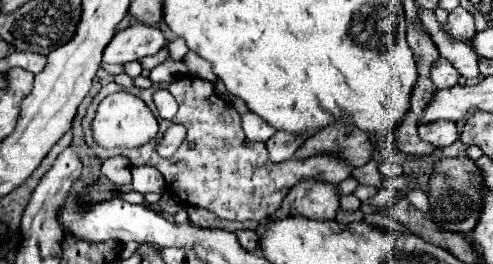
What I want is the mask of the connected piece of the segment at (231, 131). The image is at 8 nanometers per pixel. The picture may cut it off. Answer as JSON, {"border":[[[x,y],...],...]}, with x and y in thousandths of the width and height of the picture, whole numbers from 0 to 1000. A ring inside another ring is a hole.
{"border":[[[365,292],[365,299],[353,299],[345,314],[308,314],[308,330],[300,330],[300,337],[284,337],[272,322],[256,337],[256,330],[243,330],[235,314],[211,322],[199,345],[199,360],[187,375],[187,390],[178,398],[174,436],[166,451],[170,534],[195,580],[199,602],[215,610],[227,595],[227,580],[203,564],[183,511],[183,458],[187,458],[187,428],[195,420],[199,390],[223,352],[260,345],[260,352],[272,352],[276,367],[284,367],[292,390],[300,390],[308,428],[316,428],[316,398],[312,398],[308,360],[320,337],[341,337],[357,367],[357,383],[365,398],[357,443],[349,458],[320,443],[325,496],[320,496],[316,534],[304,534],[300,549],[284,557],[280,572],[272,572],[272,564],[268,572],[239,572],[235,587],[260,595],[268,610],[268,625],[316,633],[333,663],[337,701],[349,708],[353,731],[361,731],[369,754],[377,739],[381,777],[414,784],[422,799],[438,807],[446,830],[535,837],[540,822],[560,807],[560,792],[568,792],[576,746],[609,678],[617,678],[617,670],[645,670],[649,678],[653,670],[657,686],[690,693],[702,670],[710,670],[710,655],[718,648],[710,625],[698,625],[698,610],[690,610],[690,595],[621,595],[621,610],[588,602],[588,610],[572,610],[572,617],[544,610],[544,557],[535,542],[495,549],[499,519],[491,496],[487,428],[462,383],[454,383],[450,367],[438,360],[434,322],[426,307],[406,299],[406,292]],[[349,466],[373,473],[381,489],[381,519],[349,595],[333,602],[316,580],[316,549],[329,527],[333,496]]]}

